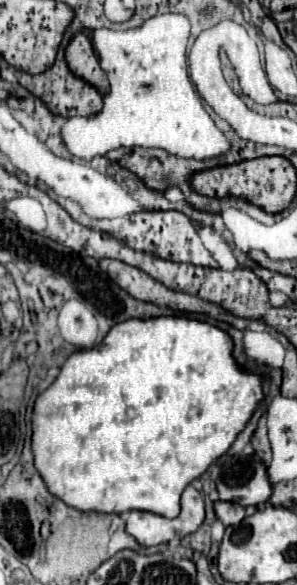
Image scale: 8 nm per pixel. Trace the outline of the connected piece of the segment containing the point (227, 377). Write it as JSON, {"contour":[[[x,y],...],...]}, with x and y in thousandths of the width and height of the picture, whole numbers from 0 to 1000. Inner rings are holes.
{"contour":[[[532,540],[519,547],[418,547],[411,554],[384,554],[357,578],[303,595],[249,602],[215,626],[202,629],[195,646],[168,663],[155,663],[114,691],[108,704],[108,773],[114,773],[114,797],[148,817],[162,838],[215,855],[229,865],[263,872],[323,872],[323,875],[431,875],[431,872],[492,872],[539,879],[552,885],[593,885],[606,875],[606,848],[620,834],[673,817],[700,797],[734,786],[795,752],[795,745],[822,735],[862,697],[889,684],[889,646],[875,639],[848,639],[822,632],[788,612],[788,581],[768,568],[741,564],[734,557],[633,544],[633,540]]]}

